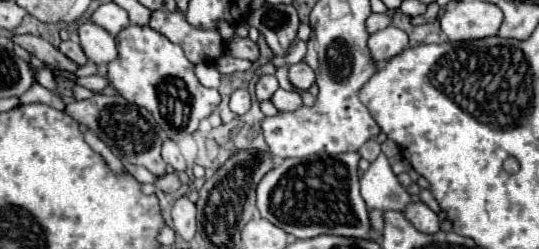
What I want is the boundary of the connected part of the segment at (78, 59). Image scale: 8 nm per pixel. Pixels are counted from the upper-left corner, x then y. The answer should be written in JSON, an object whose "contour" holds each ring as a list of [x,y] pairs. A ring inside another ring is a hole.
{"contour":[[[62,41],[60,51],[62,51],[68,59],[72,59],[76,65],[84,65],[84,63],[88,61],[88,57],[86,57],[84,51],[82,51],[82,47],[80,47],[78,43],[74,43],[74,41]]]}

